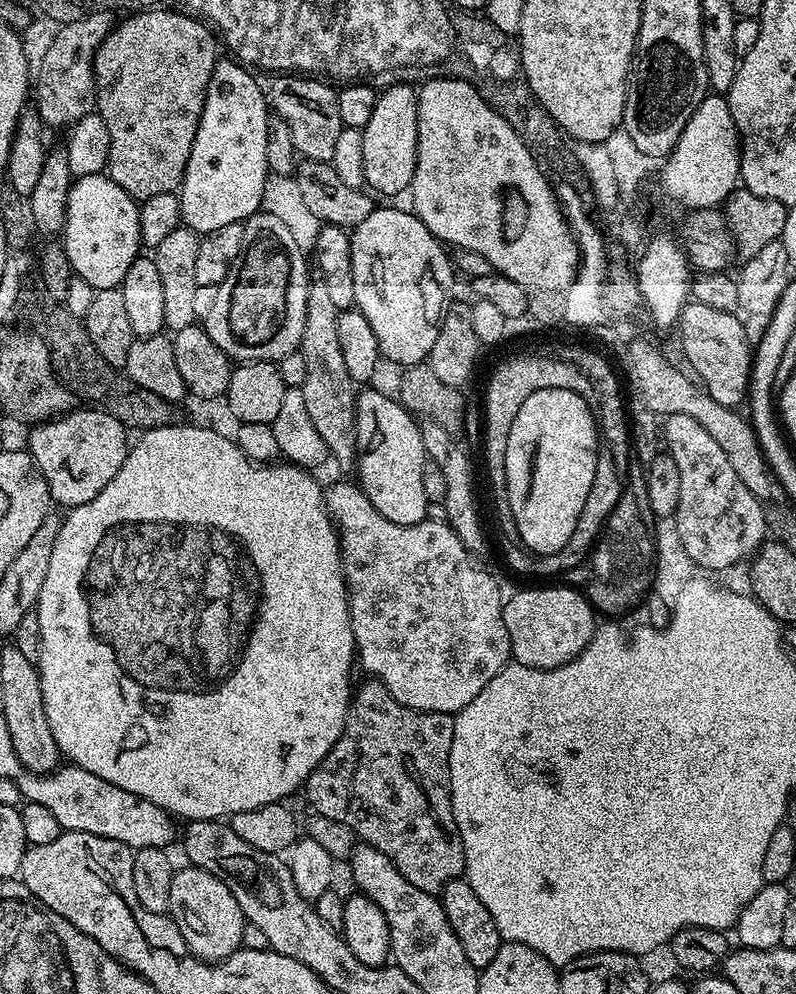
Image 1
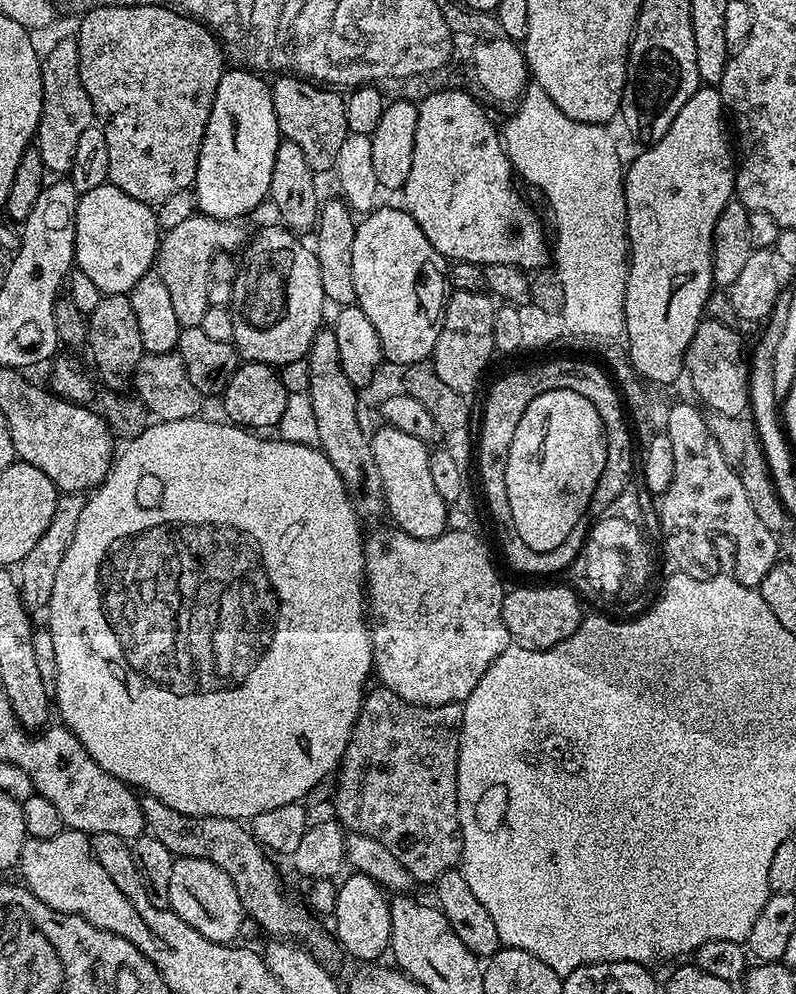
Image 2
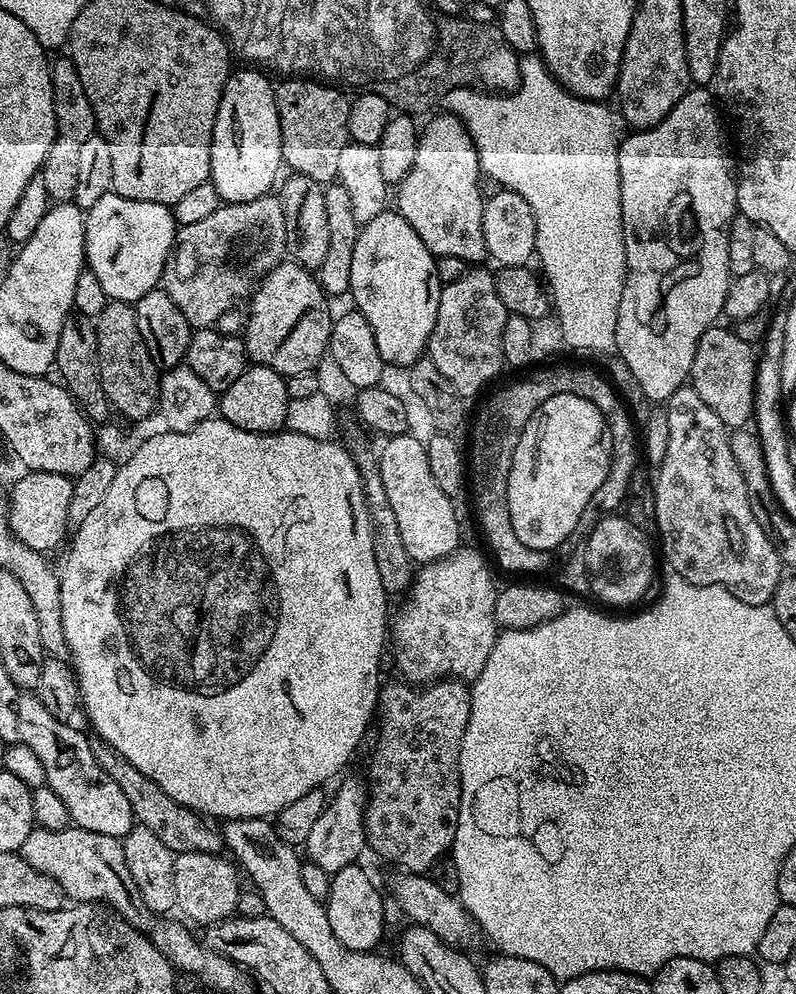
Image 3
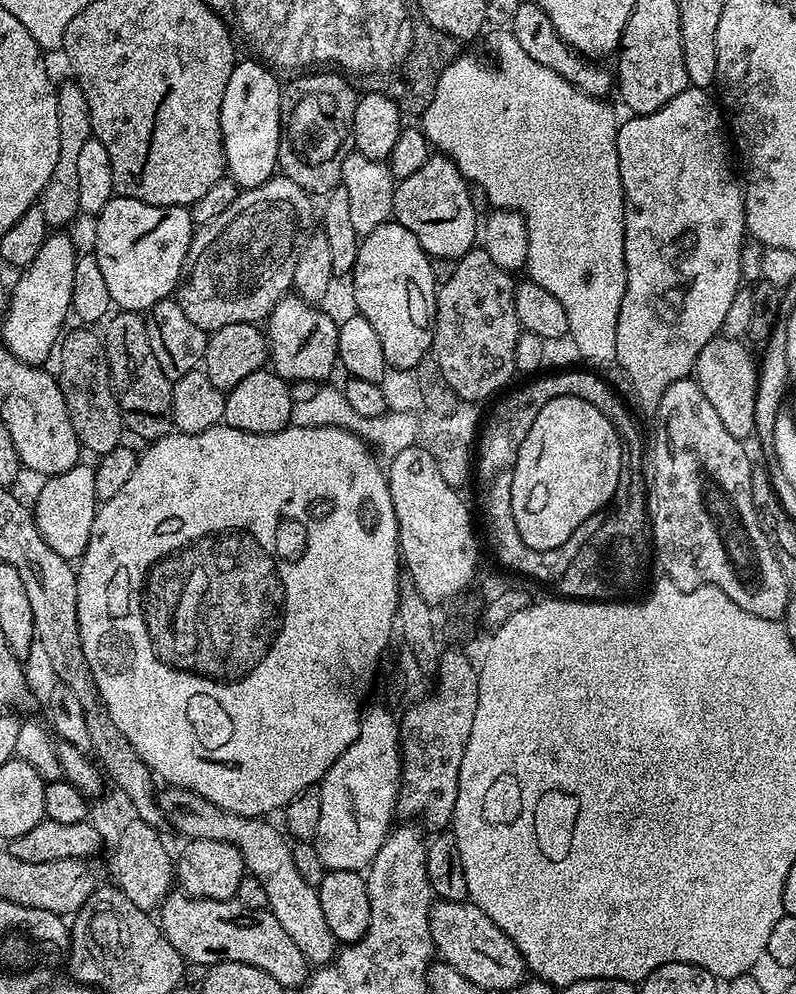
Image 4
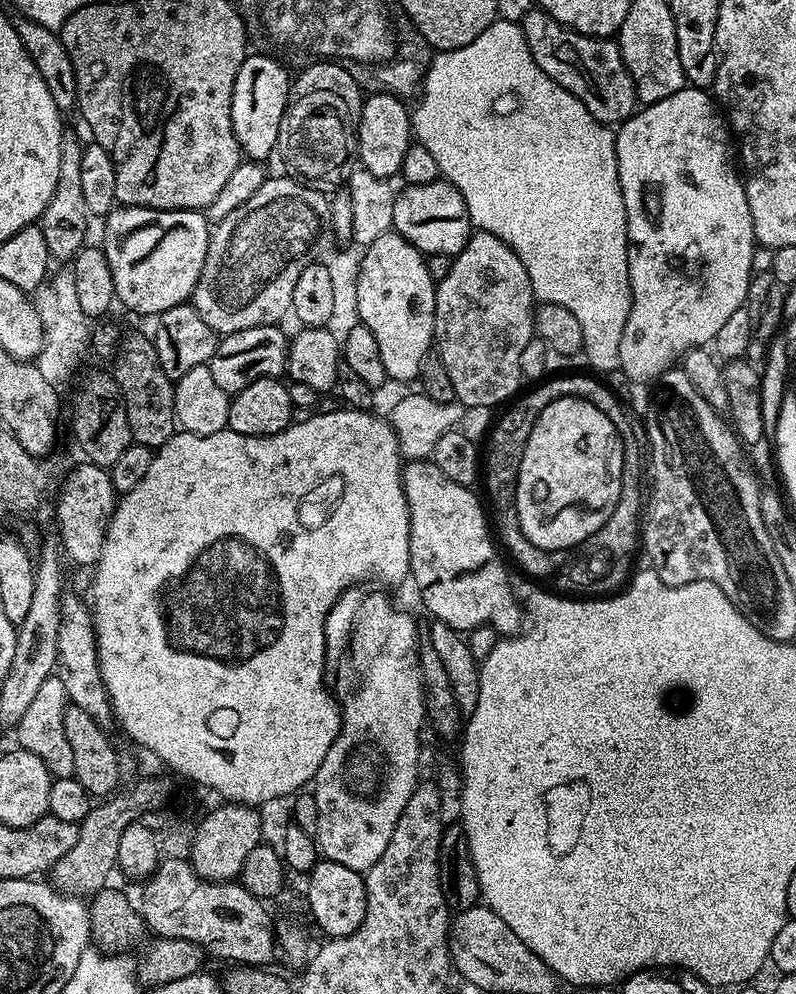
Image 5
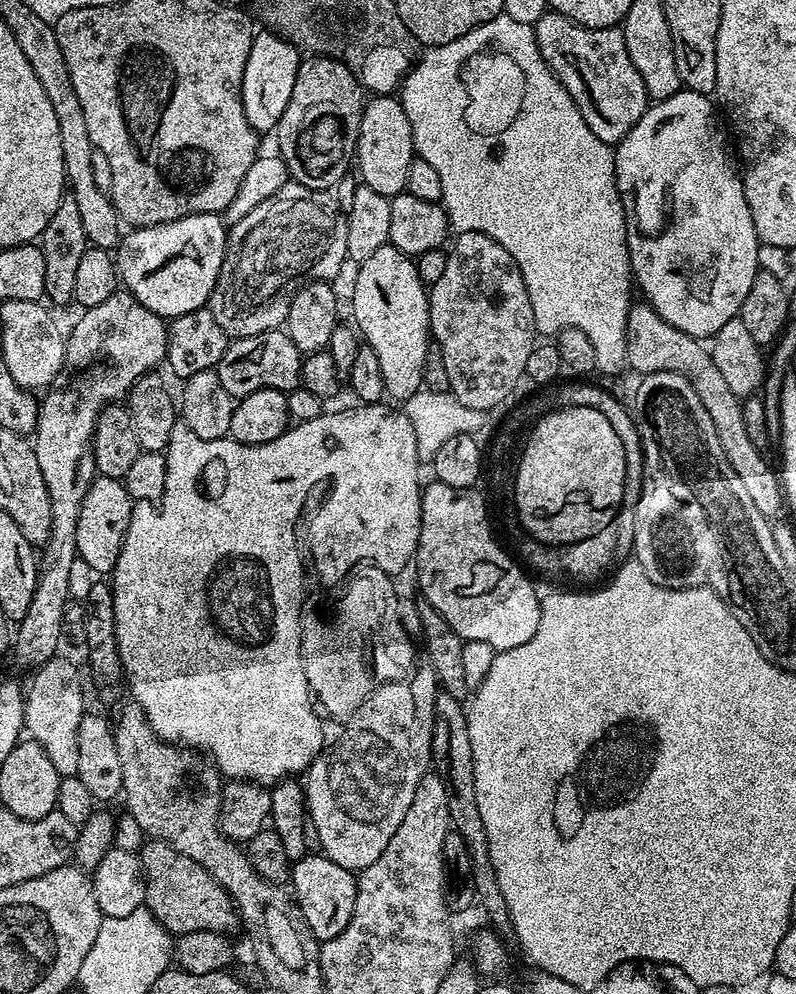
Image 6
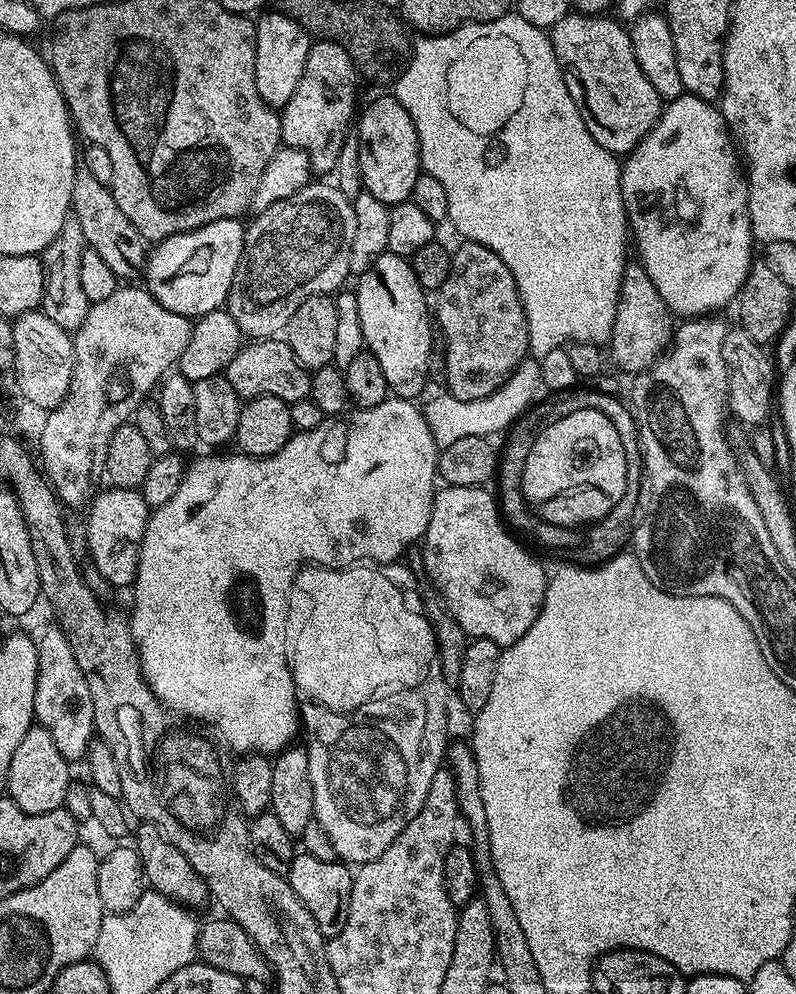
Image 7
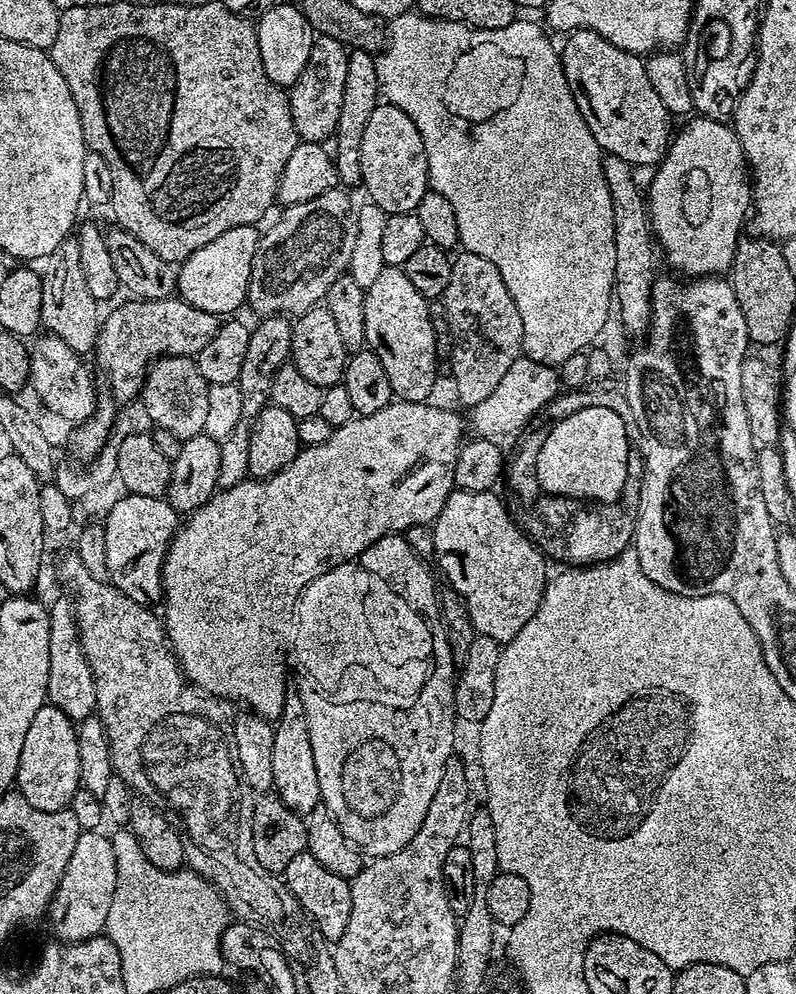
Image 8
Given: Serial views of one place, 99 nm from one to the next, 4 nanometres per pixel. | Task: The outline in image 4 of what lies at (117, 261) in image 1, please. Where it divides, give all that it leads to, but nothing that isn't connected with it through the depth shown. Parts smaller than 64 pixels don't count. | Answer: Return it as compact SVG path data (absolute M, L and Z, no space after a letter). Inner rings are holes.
M113 195L111 202L100 211L99 216L95 217L94 224L96 224L94 255L98 266L102 266L106 287L110 289L110 298L117 309L143 313L154 307L159 300L169 299L177 291L186 268L186 261L189 259L188 251L194 235L192 213L188 208L150 206L134 198Z

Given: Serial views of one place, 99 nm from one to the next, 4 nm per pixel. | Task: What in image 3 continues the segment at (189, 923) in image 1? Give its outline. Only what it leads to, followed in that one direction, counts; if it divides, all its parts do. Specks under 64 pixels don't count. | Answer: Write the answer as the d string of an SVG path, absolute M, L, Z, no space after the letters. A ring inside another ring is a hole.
M181 852L174 862L176 908L184 911L194 923L204 924L203 926L227 920L237 911L240 903L242 887L240 888L239 879L241 877L238 875L237 865L227 855L215 852Z

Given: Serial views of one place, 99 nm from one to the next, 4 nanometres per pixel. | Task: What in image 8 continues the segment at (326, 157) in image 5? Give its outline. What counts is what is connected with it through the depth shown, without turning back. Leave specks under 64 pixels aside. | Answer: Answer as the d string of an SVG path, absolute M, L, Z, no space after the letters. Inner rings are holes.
M319 36L313 39L310 46L310 58L302 74L298 74L296 83L288 92L290 114L294 118L296 133L301 141L310 144L324 144L331 141L338 126L338 113L342 111L342 86L346 82L346 62L349 49L334 37Z

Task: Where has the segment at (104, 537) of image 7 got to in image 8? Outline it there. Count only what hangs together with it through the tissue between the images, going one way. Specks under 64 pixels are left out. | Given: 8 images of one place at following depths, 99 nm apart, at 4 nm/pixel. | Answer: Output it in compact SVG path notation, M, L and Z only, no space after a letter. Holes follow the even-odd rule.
M121 495L121 500L112 504L108 517L102 520L106 542L106 565L109 570L111 584L126 598L134 598L139 604L155 605L161 599L164 590L164 580L160 576L164 569L164 556L168 552L168 543L178 527L178 513L169 506L167 499L158 496Z

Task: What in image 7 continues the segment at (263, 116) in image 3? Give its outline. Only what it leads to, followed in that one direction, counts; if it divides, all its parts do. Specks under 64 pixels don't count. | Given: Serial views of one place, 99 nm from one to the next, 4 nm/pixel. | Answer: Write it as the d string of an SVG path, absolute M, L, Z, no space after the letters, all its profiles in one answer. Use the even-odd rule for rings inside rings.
M281 10L265 11L255 21L256 57L254 58L254 82L258 86L258 94L271 108L280 110L286 102L290 102L290 94L298 87L302 78L302 70L306 66L306 58L314 40L306 29L294 18Z

